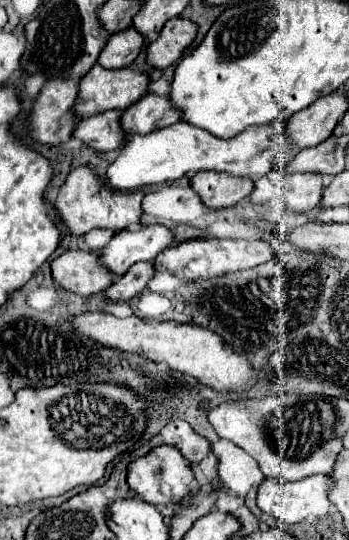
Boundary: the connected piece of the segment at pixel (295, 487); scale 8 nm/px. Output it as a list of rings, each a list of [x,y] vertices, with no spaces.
[[[310,475],[306,479],[300,479],[300,481],[294,481],[294,483],[288,483],[288,481],[280,481],[280,479],[264,479],[260,485],[258,485],[258,495],[256,495],[256,503],[258,507],[278,519],[280,523],[300,523],[308,517],[322,517],[322,515],[328,515],[332,505],[328,501],[328,495],[326,491],[330,491],[332,487],[332,481],[326,479],[326,475]]]

